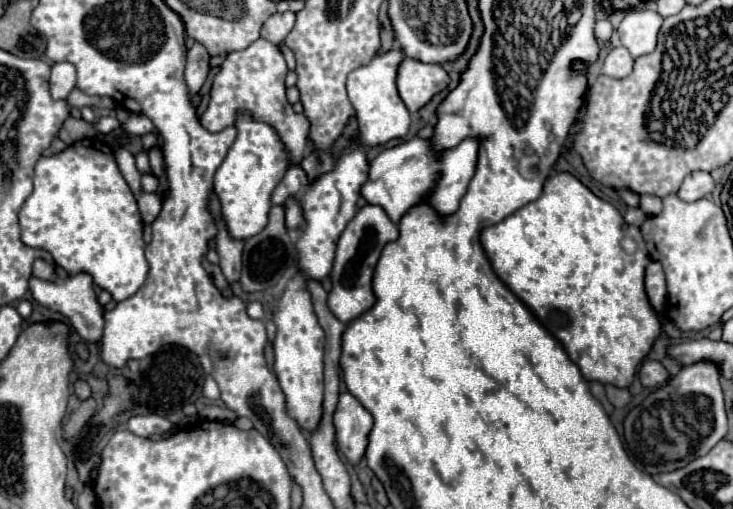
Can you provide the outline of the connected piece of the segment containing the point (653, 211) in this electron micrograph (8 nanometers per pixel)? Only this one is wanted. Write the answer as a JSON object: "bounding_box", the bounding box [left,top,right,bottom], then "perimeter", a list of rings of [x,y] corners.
{"bounding_box":[641,196,661,216],"perimeter":[[[641,196],[641,210],[645,216],[657,216],[661,212],[661,204],[657,196]]]}

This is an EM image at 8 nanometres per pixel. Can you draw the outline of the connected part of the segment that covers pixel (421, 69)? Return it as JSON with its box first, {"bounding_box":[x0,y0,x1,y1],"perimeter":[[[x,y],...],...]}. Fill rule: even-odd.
{"bounding_box":[397,58,449,112],"perimeter":[[[403,58],[397,70],[397,90],[409,112],[425,106],[437,92],[449,84],[447,72],[439,64],[423,64],[413,58]]]}

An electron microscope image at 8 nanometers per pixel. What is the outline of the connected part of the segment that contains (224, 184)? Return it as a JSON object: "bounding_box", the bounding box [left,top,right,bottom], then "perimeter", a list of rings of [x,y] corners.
{"bounding_box":[215,114,287,240],"perimeter":[[[239,114],[235,126],[239,134],[229,148],[223,164],[217,168],[215,192],[221,202],[221,216],[229,236],[233,240],[247,240],[259,234],[267,224],[271,192],[287,172],[287,154],[277,132],[271,126],[257,122],[247,114]]]}

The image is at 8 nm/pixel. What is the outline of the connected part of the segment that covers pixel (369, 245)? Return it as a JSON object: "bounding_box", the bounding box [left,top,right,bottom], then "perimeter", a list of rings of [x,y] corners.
{"bounding_box":[329,206,399,322],"perimeter":[[[363,206],[355,218],[347,224],[343,230],[339,242],[337,242],[337,254],[331,270],[331,292],[329,292],[329,310],[341,320],[341,322],[351,322],[359,318],[363,312],[367,312],[373,302],[375,294],[371,290],[371,278],[373,278],[373,268],[379,260],[379,254],[387,242],[397,240],[399,230],[397,224],[389,220],[385,210],[381,206]]]}

